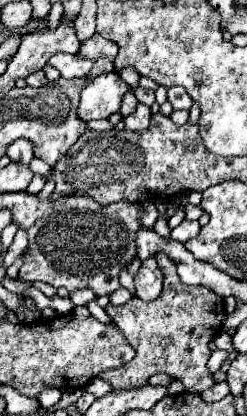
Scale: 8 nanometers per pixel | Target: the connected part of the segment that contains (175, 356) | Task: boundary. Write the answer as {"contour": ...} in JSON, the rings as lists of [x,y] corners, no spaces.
{"contour":[[[158,253],[156,257],[164,273],[164,291],[160,293],[160,297],[154,301],[130,299],[126,305],[106,307],[114,325],[120,327],[128,343],[134,347],[136,357],[126,367],[102,371],[100,377],[108,381],[112,389],[136,389],[146,385],[148,377],[152,377],[154,373],[168,373],[174,379],[180,379],[187,392],[202,393],[204,389],[214,385],[212,373],[206,369],[206,361],[210,357],[208,343],[224,325],[224,299],[206,287],[192,287],[182,283],[182,279],[178,279],[174,261],[164,253]]]}

